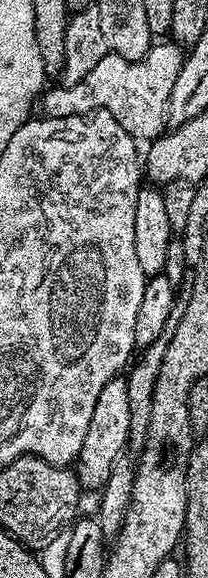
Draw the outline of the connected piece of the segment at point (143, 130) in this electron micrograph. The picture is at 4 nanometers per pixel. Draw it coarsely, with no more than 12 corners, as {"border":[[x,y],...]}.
{"border":[[183,48],[104,57],[41,96],[51,119],[107,111],[136,141],[167,126]]}

